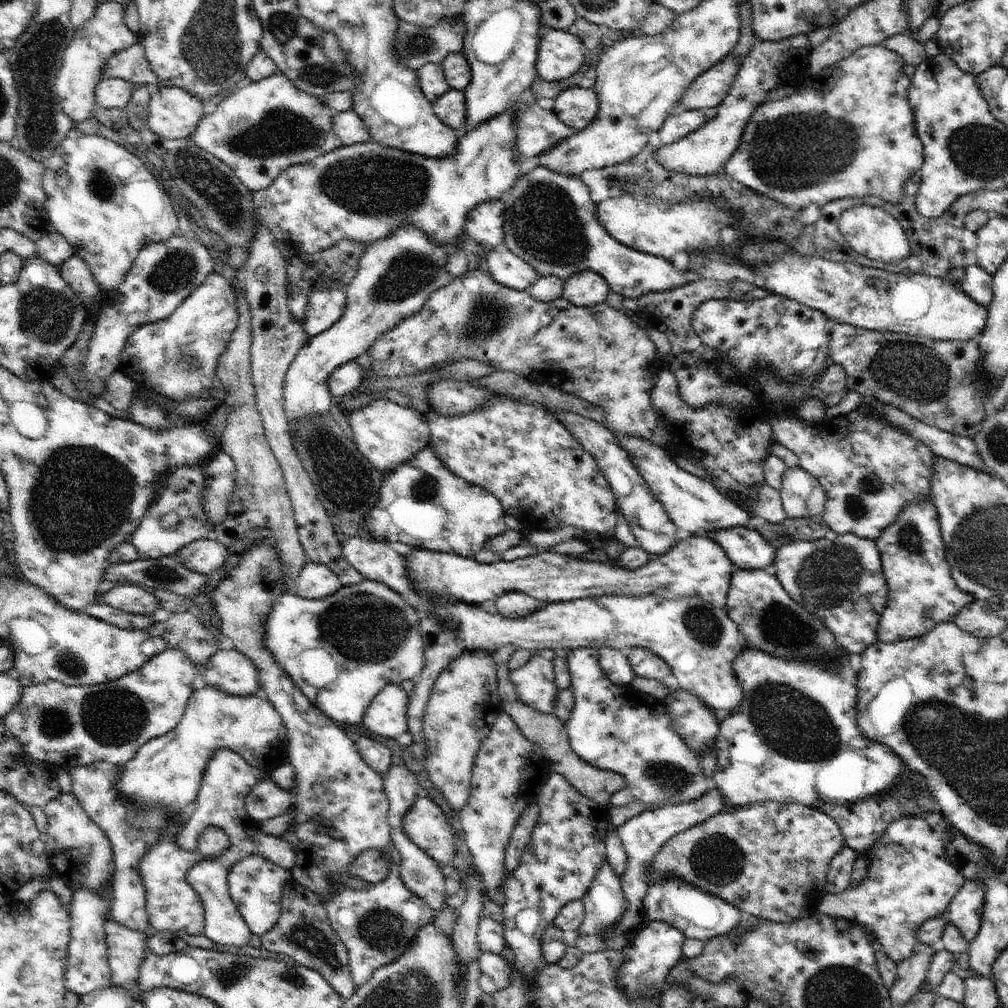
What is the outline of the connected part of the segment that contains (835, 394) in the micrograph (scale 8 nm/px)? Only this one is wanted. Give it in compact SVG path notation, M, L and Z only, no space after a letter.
M831 362L824 376L820 378L820 382L816 383L810 390L810 398L819 398L827 408L832 408L832 406L838 406L842 402L842 398L848 394L848 391L844 366Z

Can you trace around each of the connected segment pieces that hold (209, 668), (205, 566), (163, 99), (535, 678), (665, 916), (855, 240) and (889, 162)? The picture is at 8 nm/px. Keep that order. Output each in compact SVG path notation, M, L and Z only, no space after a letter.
M236 648L216 652L204 668L202 680L207 686L218 686L232 696L260 693L256 664Z
M199 539L180 548L173 556L188 570L203 576L211 576L226 562L228 550L220 542Z
M177 87L161 88L152 93L149 101L148 126L163 138L184 139L198 128L206 112L205 104L190 92Z
M550 650L534 652L525 666L510 670L508 676L518 692L518 700L542 714L552 714L556 710L559 693L553 663L556 658L557 655Z
M666 876L649 886L644 898L644 908L649 921L662 920L669 926L674 926L684 932L686 938L694 938L706 942L714 936L729 934L741 922L744 914L728 902L721 900L686 883L686 880Z
M861 205L844 210L839 219L839 232L842 233L842 236L854 251L872 262L898 264L906 256L911 256L908 238L906 238L902 224L896 222L896 218L892 218L883 209Z
M869 45L856 50L849 58L836 62L828 66L822 73L818 73L807 83L807 88L798 90L795 94L790 94L786 98L778 101L766 101L758 106L746 129L742 140L738 144L738 150L730 156L727 166L723 172L730 175L732 179L744 184L759 195L767 199L767 202L777 201L784 206L802 209L810 204L816 204L822 209L826 204L834 200L855 197L878 197L886 202L898 204L900 200L905 200L904 189L910 178L918 172L924 163L923 145L916 135L916 116L914 108L910 108L908 92L910 92L910 78L904 73L906 60L896 52L885 48L883 45Z

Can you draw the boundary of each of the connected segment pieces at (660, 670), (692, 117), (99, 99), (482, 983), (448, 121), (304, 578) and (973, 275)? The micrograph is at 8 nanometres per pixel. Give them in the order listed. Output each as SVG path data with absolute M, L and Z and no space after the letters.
M635 647L626 655L635 676L654 679L657 682L671 680L671 669L660 656L646 648Z
M702 109L687 111L676 116L669 116L658 132L664 146L679 142L702 128L706 124L706 118Z
M120 78L100 80L98 87L94 90L96 106L104 109L124 109L129 104L132 92L134 87L131 82Z
M481 953L479 955L478 970L480 970L478 984L482 991L487 994L492 995L510 984L512 966L506 962L503 955Z
M451 89L432 103L438 119L452 129L464 129L466 122L466 100L464 92Z
M305 562L295 579L293 593L310 599L326 598L343 588L340 578L324 564Z
M979 265L965 268L964 279L958 287L982 307L989 307L994 298L993 275Z

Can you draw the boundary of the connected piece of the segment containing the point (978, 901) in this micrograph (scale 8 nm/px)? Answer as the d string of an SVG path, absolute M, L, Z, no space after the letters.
M978 879L965 880L964 887L954 896L948 911L944 914L962 938L970 944L976 939L982 927L984 909L984 886Z

